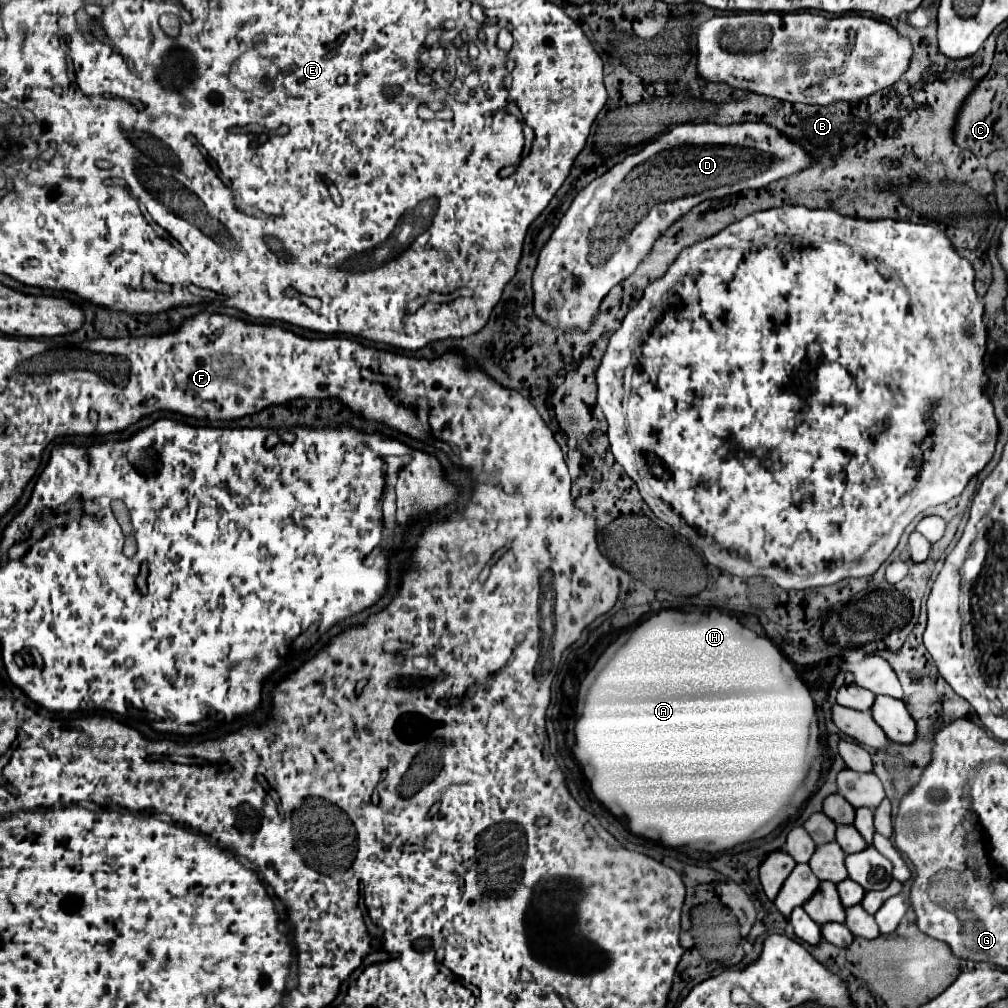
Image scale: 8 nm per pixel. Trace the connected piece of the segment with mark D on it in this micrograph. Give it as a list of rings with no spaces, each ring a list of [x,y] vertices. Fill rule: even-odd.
[[[689,122],[675,126],[667,134],[661,134],[659,138],[647,142],[637,154],[625,156],[609,172],[595,178],[575,196],[573,204],[569,206],[539,254],[539,264],[533,274],[535,314],[553,328],[587,330],[597,316],[603,296],[607,296],[613,286],[623,282],[641,264],[641,260],[651,252],[657,238],[679,216],[707,198],[721,198],[725,194],[747,188],[763,188],[773,180],[795,174],[797,168],[805,170],[811,162],[813,156],[809,156],[797,142],[781,136],[773,126],[763,122],[745,122],[731,126]],[[607,212],[615,214],[615,222],[611,222],[611,218],[603,218],[603,222],[597,222],[599,216]]]

